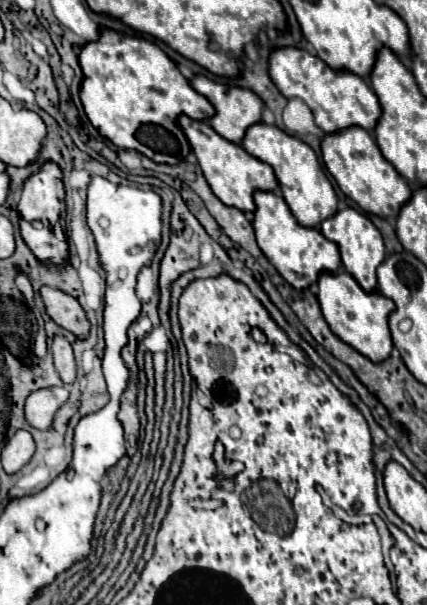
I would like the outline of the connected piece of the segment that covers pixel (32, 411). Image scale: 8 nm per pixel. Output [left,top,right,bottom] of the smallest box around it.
[26,387,70,429]

